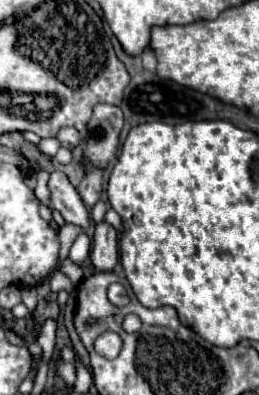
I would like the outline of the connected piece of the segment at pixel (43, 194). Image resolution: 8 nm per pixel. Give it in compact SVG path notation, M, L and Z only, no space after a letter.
M36 172L36 188L34 188L34 194L36 194L36 198L38 198L44 206L52 208L50 190L48 190L48 172Z

